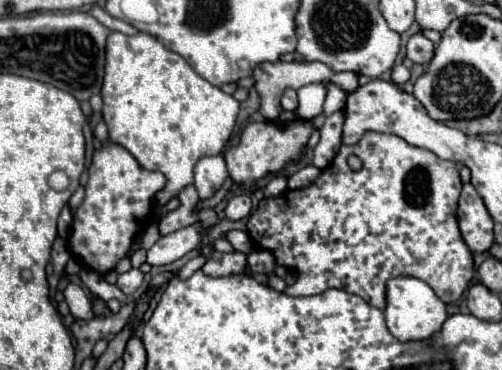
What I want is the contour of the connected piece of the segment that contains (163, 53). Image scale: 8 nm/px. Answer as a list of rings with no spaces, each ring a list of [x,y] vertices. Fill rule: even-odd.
[[[111,32],[107,38],[107,64],[101,96],[103,122],[109,128],[109,142],[129,150],[141,168],[157,170],[167,178],[167,184],[155,194],[155,206],[159,208],[175,198],[185,186],[193,184],[193,168],[201,158],[221,154],[239,114],[239,102],[233,96],[209,84],[179,54],[167,50],[155,36],[143,32],[135,36]]]

